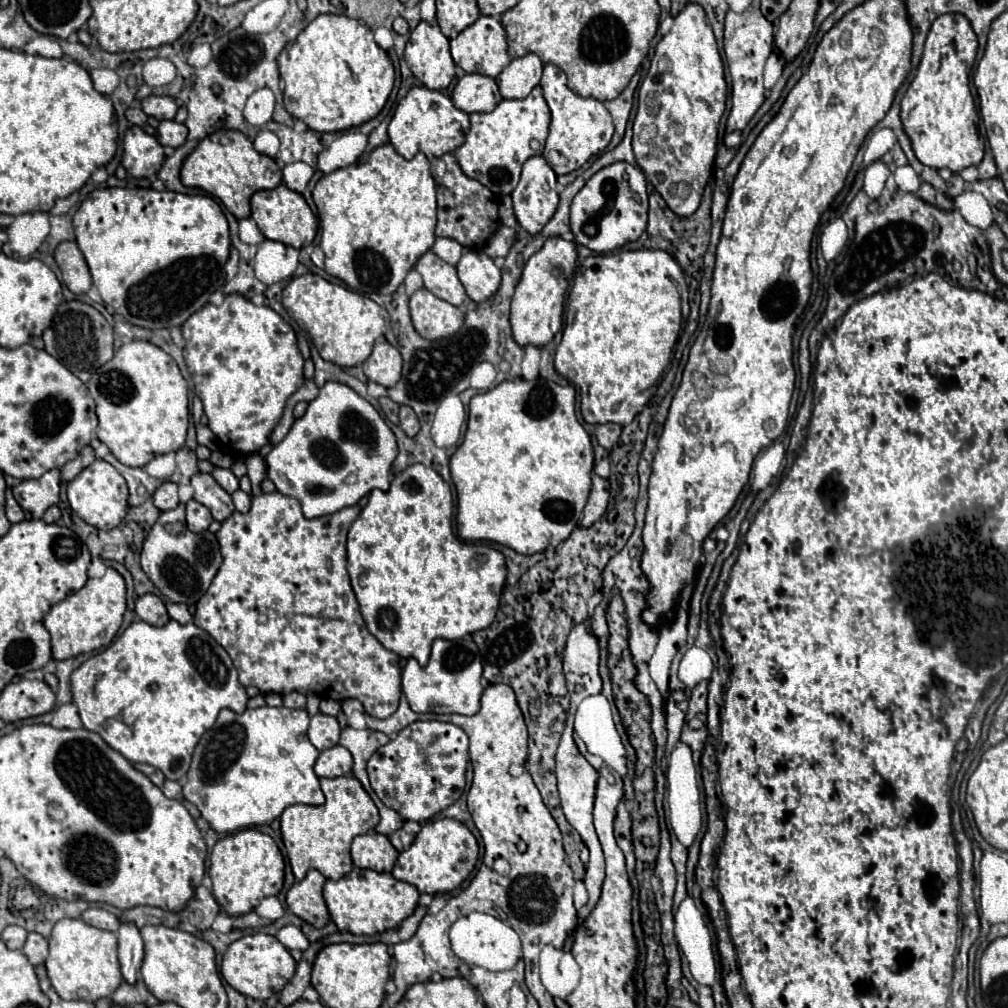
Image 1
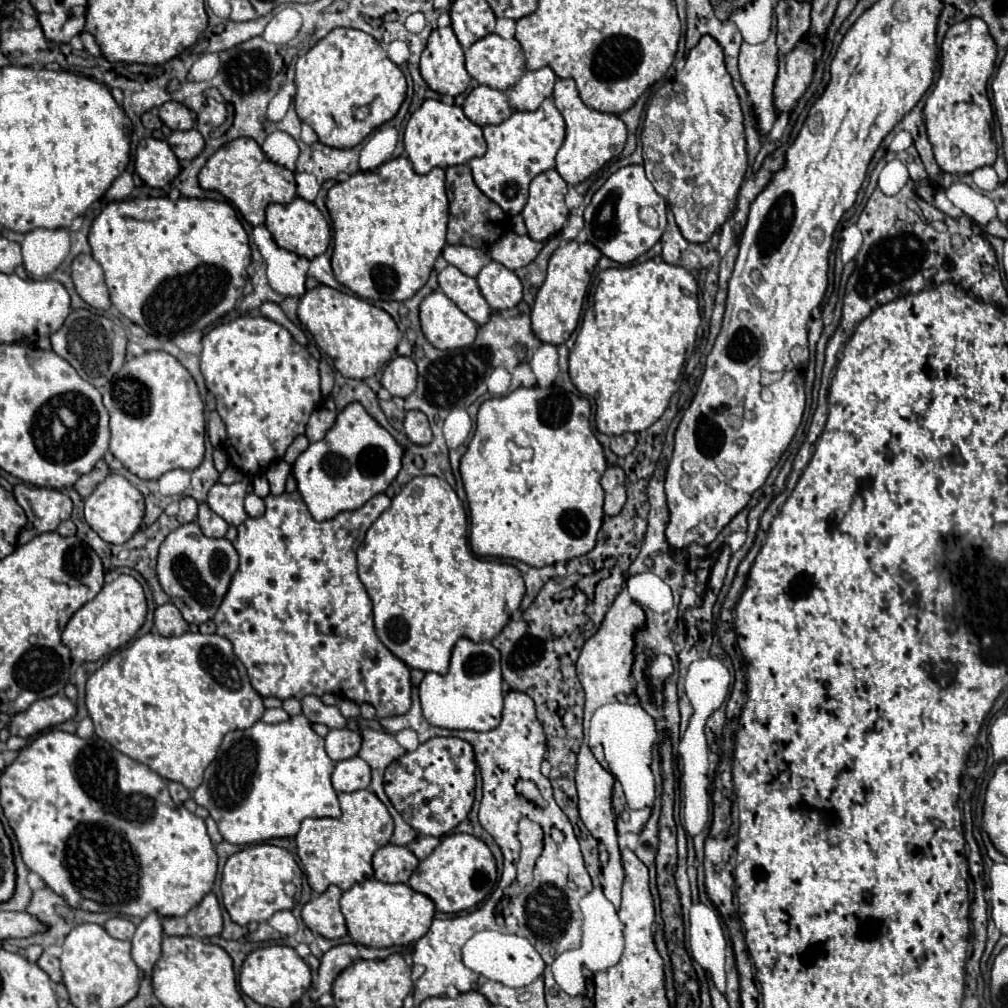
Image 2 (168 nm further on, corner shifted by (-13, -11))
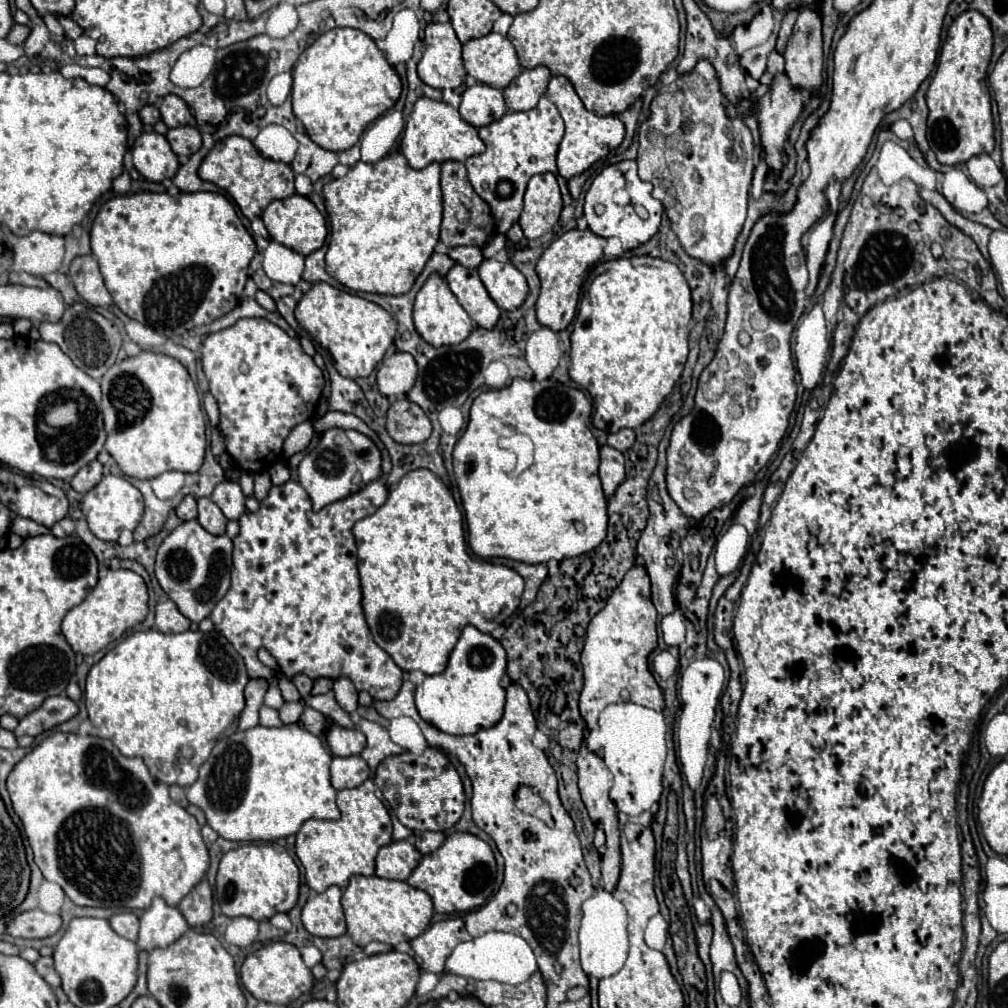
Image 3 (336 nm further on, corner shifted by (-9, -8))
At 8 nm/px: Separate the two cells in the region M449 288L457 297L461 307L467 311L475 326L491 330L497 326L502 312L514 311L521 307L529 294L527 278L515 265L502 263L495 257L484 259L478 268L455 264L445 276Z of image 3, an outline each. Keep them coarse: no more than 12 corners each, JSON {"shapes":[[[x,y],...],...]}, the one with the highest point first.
{"shapes":[[[484,259],[478,274],[502,312],[518,309],[527,278],[512,262]],[[455,264],[445,276],[475,326],[491,330],[502,310],[478,268]]]}

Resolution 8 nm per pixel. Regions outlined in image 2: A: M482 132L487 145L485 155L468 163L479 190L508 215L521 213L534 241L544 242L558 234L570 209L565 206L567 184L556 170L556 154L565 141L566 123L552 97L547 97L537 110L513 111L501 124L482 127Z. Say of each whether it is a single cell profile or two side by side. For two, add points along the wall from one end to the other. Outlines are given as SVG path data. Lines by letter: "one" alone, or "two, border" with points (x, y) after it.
A: two, border (555, 169), (551, 168), (542, 171), (529, 183), (528, 196), (521, 212)

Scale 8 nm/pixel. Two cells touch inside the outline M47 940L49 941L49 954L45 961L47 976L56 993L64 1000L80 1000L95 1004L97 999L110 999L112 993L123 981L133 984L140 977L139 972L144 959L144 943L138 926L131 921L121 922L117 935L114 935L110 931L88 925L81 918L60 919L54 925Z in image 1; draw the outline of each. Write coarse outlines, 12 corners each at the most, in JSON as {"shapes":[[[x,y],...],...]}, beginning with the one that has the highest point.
{"shapes":[[[81,918],[54,925],[47,976],[95,1004],[123,983],[117,935]],[[121,922],[117,948],[123,979],[140,977],[144,943],[135,923]]]}

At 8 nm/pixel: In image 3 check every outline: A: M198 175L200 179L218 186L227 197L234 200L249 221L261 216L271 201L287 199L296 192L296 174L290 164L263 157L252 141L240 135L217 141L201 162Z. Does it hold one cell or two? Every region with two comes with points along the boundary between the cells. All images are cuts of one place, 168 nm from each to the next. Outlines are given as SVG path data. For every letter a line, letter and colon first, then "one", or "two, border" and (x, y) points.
A: one

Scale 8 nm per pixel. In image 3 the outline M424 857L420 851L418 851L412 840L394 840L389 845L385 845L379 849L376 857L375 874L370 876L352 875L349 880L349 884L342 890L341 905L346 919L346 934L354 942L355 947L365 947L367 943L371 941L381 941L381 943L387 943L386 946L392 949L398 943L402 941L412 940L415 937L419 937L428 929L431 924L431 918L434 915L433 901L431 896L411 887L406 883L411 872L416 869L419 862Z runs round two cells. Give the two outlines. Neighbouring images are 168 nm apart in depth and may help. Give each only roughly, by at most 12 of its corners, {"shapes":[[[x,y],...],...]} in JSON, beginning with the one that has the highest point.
{"shapes":[[[412,840],[379,849],[375,875],[407,881],[424,857]],[[375,874],[342,890],[355,947],[392,949],[434,915],[425,891]]]}

